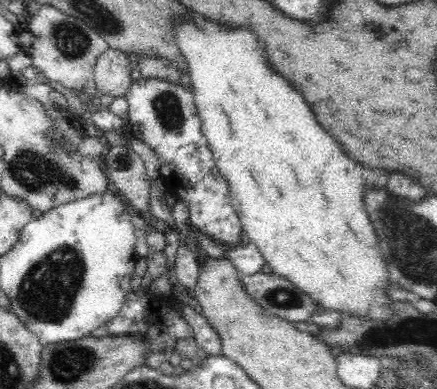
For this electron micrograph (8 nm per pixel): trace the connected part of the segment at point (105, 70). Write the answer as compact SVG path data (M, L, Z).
M109 48L97 59L94 80L99 97L110 95L115 99L124 97L129 91L134 81L131 78L130 58L131 56L125 52Z

